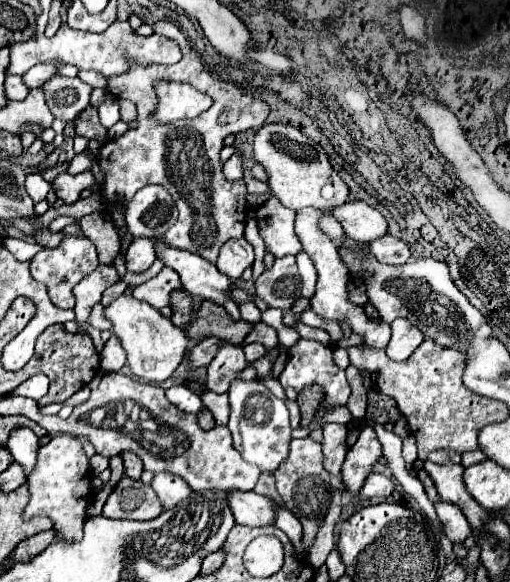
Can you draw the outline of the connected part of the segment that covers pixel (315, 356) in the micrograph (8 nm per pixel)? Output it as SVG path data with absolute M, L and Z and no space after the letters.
M300 339L292 349L290 349L290 359L282 371L282 375L278 377L282 387L294 387L296 391L302 391L306 385L312 385L312 383L318 383L324 387L326 391L326 397L324 397L324 409L320 413L316 413L314 419L320 419L326 409L330 405L344 405L350 397L350 385L346 381L346 375L342 369L338 369L332 361L332 349L318 343L318 341L306 341L306 339Z

